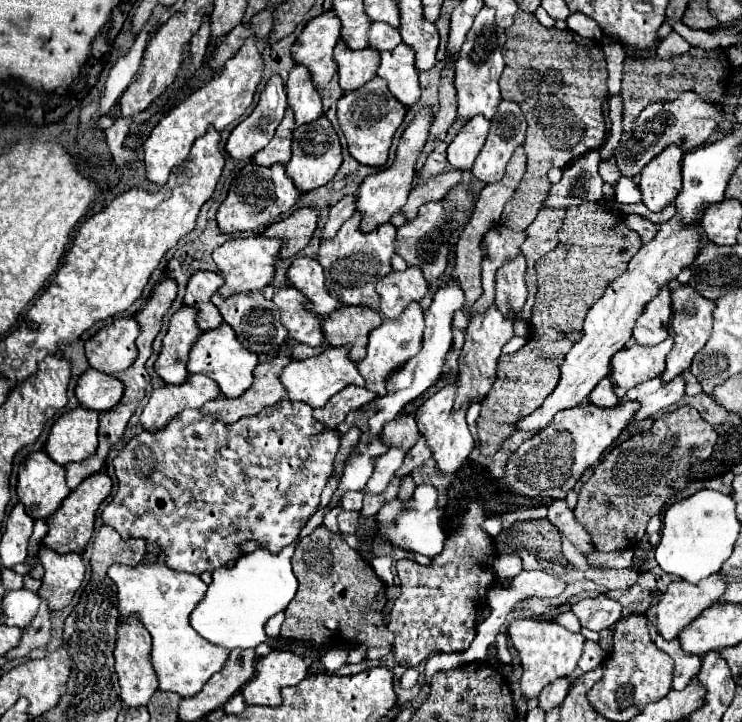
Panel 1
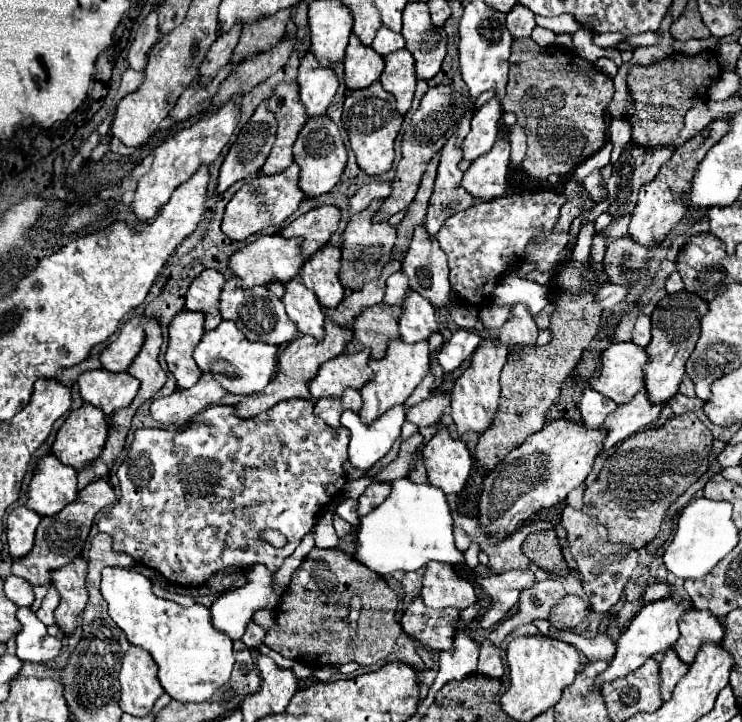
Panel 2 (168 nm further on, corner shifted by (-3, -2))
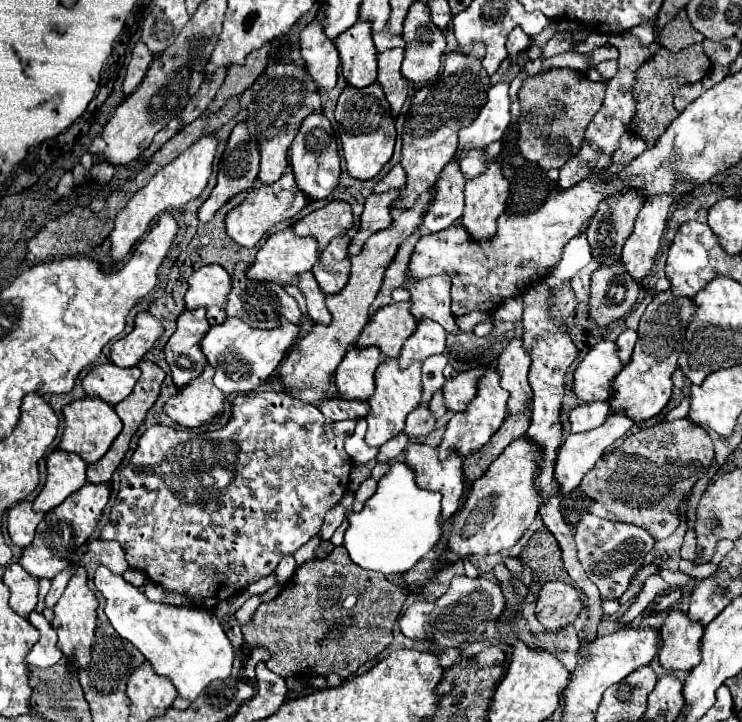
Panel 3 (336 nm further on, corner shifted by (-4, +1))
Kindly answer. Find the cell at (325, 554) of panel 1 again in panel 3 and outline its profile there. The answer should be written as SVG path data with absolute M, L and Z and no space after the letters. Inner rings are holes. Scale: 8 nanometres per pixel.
M338 546L326 558L308 560L306 564L302 564L274 600L262 602L258 606L250 622L242 626L242 634L250 648L266 648L270 652L270 660L266 662L266 666L270 666L270 670L282 678L306 676L306 674L328 678L330 674L338 674L340 680L344 682L362 664L374 660L382 650L390 646L392 626L400 616L406 596L408 590L404 594L402 588L388 582L382 574L358 568L350 560L346 548ZM348 596L356 596L356 604L352 608L344 606L344 600Z

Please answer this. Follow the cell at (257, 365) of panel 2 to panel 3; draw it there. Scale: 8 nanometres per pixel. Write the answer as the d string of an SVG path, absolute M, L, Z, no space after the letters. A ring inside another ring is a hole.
M228 318L224 324L212 326L202 340L202 350L208 358L208 364L214 366L216 370L214 384L224 394L248 394L258 390L272 376L272 372L282 362L286 352L294 346L298 334L300 326L290 324L288 320L284 320L274 330L252 328L250 324L238 318Z

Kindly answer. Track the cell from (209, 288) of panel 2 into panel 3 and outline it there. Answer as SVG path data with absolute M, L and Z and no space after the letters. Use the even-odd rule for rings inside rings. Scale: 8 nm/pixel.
M208 264L190 276L184 302L186 302L188 310L196 310L202 306L208 308L208 322L210 324L222 324L226 320L226 296L228 296L228 292L230 292L230 274L220 264Z

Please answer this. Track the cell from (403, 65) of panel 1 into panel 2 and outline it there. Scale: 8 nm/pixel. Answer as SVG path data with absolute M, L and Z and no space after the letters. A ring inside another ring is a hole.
M407 49L395 51L385 57L385 71L381 75L381 85L385 91L393 93L397 99L397 111L405 115L411 109L415 95L415 59Z

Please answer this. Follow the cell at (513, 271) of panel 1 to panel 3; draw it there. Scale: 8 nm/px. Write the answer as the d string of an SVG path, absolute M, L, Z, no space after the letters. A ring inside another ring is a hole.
M512 338L508 348L502 352L498 360L500 384L504 390L510 392L506 416L522 414L528 410L528 402L532 398L532 390L528 384L528 368L530 368L530 354L526 352L520 338Z

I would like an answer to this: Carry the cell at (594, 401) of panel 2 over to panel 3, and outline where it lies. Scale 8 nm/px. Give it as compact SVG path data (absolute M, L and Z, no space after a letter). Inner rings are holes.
M592 402L592 404L580 404L578 408L570 410L568 422L570 422L570 432L588 432L598 428L606 418L608 418L608 404L606 402Z

